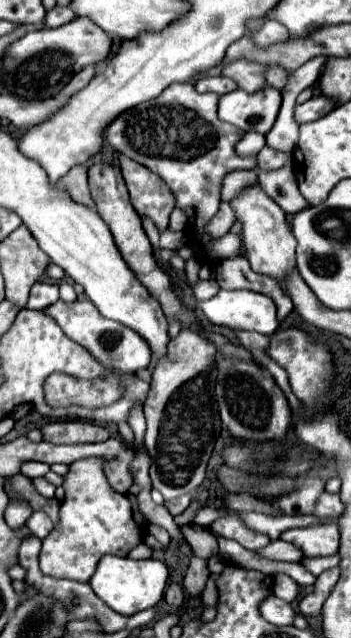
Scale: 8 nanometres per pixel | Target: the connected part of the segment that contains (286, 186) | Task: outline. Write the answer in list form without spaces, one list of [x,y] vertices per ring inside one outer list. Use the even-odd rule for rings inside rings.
[[[290,163],[278,171],[260,171],[258,173],[258,181],[262,185],[262,189],[288,213],[294,215],[306,207],[310,207],[310,203],[302,197],[302,193],[298,191],[298,183],[294,174],[293,164]]]

